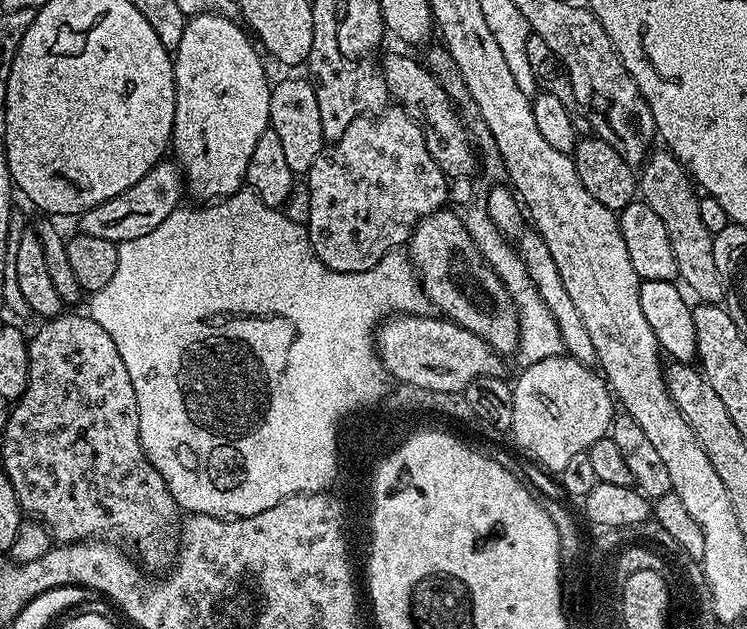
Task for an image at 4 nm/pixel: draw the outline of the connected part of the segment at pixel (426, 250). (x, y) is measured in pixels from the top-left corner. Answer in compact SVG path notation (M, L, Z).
M441 210L422 218L406 245L420 286L428 296L429 305L441 317L470 330L470 334L478 334L495 352L515 353L520 347L516 304L498 274L484 261L463 219L448 211Z

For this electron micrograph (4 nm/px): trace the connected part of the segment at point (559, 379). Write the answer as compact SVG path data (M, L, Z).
M563 355L555 356L554 358L542 358L542 362L534 362L527 365L523 369L524 373L521 374L517 380L512 384L512 397L514 398L514 418L512 419L512 430L510 433L511 439L516 439L516 444L529 456L532 460L537 460L546 471L552 474L559 474L562 470L566 470L566 465L576 457L577 454L587 452L590 446L594 446L594 442L598 442L603 436L609 435L612 421L614 419L614 411L612 412L612 404L614 408L614 397L601 373L593 370L589 365L583 364L581 360L575 360L573 356Z

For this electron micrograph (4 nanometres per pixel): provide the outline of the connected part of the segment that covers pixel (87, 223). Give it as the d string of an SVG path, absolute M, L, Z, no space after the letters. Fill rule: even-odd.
M165 158L148 171L146 178L138 178L138 182L130 186L130 190L122 190L122 194L114 194L114 198L106 198L106 202L98 202L98 206L80 213L79 231L90 234L90 238L106 238L106 242L114 242L117 246L122 242L130 242L130 238L142 238L142 234L150 234L154 226L162 226L162 222L166 222L169 214L181 207L180 195L183 197L185 192L186 185L179 163Z

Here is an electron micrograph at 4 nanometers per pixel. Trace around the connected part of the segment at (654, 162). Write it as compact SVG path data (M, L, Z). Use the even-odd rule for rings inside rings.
M652 150L648 153L638 172L638 196L644 203L662 218L666 234L670 234L670 246L674 249L674 258L678 261L678 277L684 280L683 287L693 292L697 301L706 304L720 304L724 298L722 278L718 274L718 265L714 263L713 232L706 230L698 211L700 196L697 185L678 162L674 153L667 150Z

